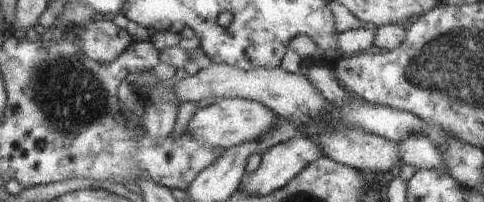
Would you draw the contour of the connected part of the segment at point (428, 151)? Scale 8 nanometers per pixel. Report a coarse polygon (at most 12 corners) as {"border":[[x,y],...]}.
{"border":[[423,134],[397,142],[403,164],[446,172],[439,152]]}

